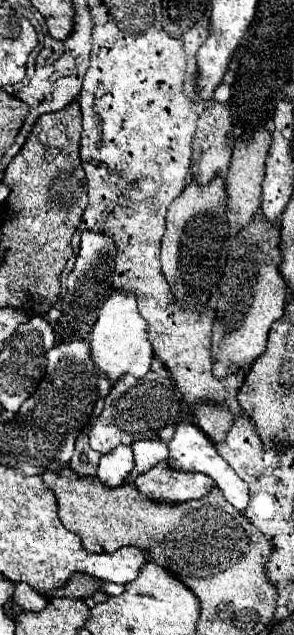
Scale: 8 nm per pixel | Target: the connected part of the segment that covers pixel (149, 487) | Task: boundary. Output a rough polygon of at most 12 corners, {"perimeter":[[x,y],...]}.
{"perimeter":[[162,460],[134,480],[144,498],[168,504],[204,498],[210,476]]}

